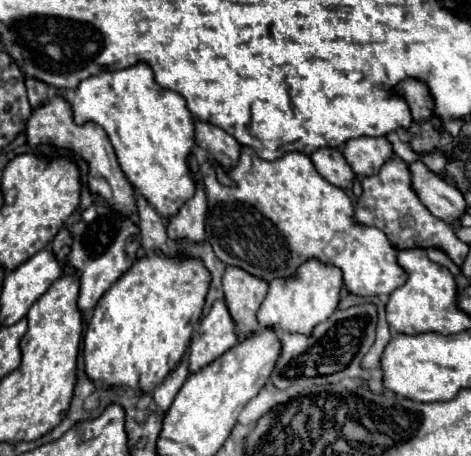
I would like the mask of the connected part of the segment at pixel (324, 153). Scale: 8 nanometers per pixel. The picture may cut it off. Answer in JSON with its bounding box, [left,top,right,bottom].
[312,148,354,190]

